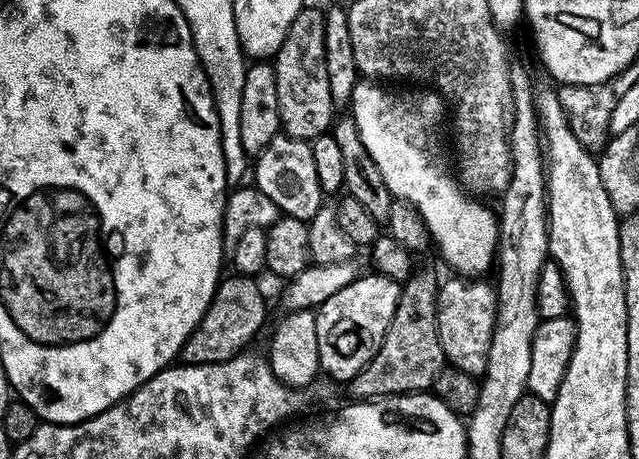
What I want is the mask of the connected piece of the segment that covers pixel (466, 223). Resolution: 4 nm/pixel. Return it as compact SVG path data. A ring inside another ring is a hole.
M372 80L357 81L350 103L350 117L358 124L358 136L362 136L362 144L366 144L366 152L374 164L378 164L378 172L382 172L382 180L386 180L386 188L393 199L408 202L416 207L426 228L431 245L436 246L440 258L446 265L460 276L484 276L488 269L493 269L496 257L496 243L500 241L500 227L495 213L492 214L483 206L483 201L469 196L457 181L448 175L442 159L436 155L440 146L440 125L446 122L446 103L431 88L408 88L412 90L387 90L387 85L377 84Z

